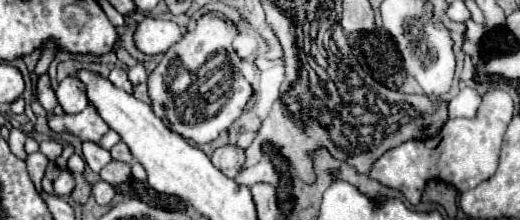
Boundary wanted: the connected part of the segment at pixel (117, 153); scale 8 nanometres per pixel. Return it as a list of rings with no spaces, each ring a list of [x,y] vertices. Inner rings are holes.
[[[116,143],[112,149],[112,159],[114,161],[122,161],[122,163],[130,163],[132,161],[132,155],[130,155],[130,149],[124,145],[124,143]]]

